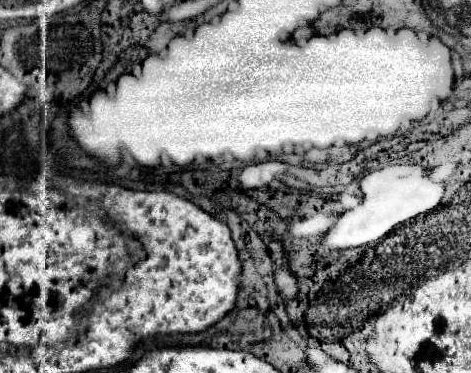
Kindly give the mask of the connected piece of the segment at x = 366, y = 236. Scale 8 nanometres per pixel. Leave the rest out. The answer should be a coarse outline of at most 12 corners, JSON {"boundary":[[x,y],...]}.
{"boundary":[[397,163],[361,181],[363,205],[343,213],[325,251],[383,239],[433,211],[445,181]]}

